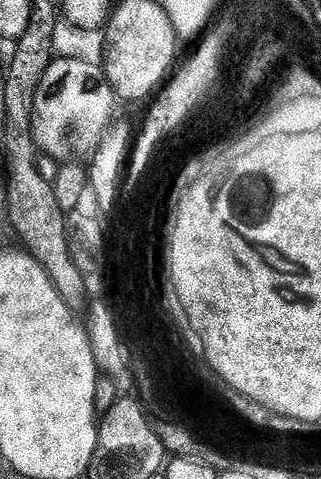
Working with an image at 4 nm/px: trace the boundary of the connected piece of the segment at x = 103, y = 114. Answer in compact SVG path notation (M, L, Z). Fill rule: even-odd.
M56 57L43 73L38 92L35 93L34 114L31 117L34 143L40 153L58 162L90 162L114 121L115 104L115 90L100 61ZM55 66L59 66L59 70L55 70ZM72 123L75 126L74 144L67 140Z

